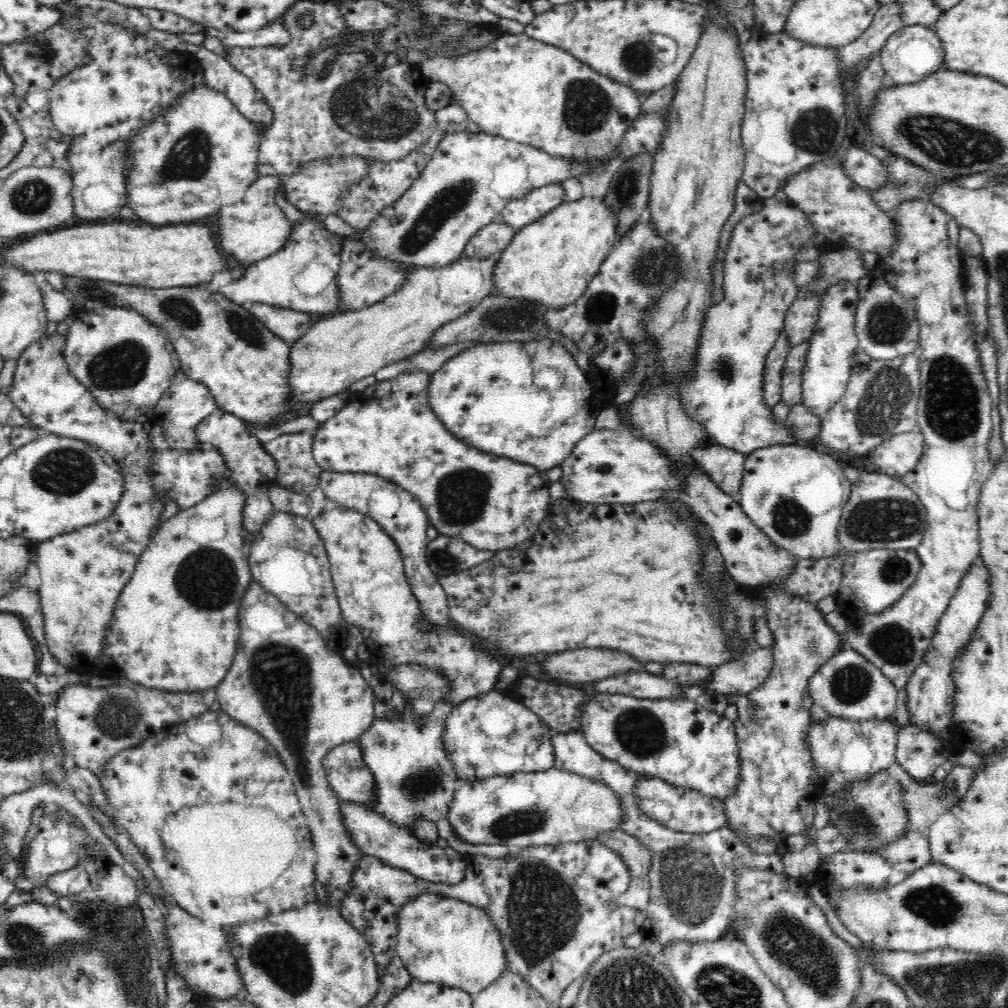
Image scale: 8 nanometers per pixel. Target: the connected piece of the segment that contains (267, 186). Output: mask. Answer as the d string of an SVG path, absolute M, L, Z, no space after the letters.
M277 176L259 177L248 187L244 198L215 212L218 216L218 232L215 234L224 256L232 256L242 266L249 267L284 248L294 230L294 222L286 218L275 199L277 188L283 182L284 179Z

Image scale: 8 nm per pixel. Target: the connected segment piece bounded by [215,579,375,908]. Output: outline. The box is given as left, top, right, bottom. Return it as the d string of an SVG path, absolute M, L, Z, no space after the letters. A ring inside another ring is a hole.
M252 579L248 585L239 604L238 618L241 628L237 642L238 650L224 680L215 688L220 710L230 715L232 720L259 732L278 752L293 780L318 856L314 880L317 902L339 908L340 903L351 896L353 875L364 855L354 845L344 825L340 799L330 787L326 769L322 767L322 760L332 748L348 741L358 740L372 726L375 718L373 688L366 682L360 669L352 667L348 661L342 659L342 656L339 658L336 654L330 654L319 632L280 602L276 595L266 594L265 588L262 588L258 580ZM264 598L266 598L266 604L278 610L286 622L286 630L272 634L268 638L270 642L260 638L260 634L256 634L244 624L246 608L250 608L252 604L258 604L258 600L264 600Z

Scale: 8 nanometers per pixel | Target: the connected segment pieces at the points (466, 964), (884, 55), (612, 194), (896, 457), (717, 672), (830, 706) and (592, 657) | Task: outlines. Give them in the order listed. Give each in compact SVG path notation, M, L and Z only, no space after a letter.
M423 893L398 910L397 956L414 979L434 982L478 995L496 982L508 969L502 937L482 907L460 899Z
M923 24L905 25L900 28L888 38L879 53L887 81L890 84L898 84L898 86L917 83L944 67L945 55L942 42L934 30L930 30Z
M643 152L623 161L618 171L612 176L609 189L603 197L603 201L610 207L616 217L617 238L626 236L626 232L640 220L649 204L650 176L653 174L653 154Z
M917 429L892 436L882 442L869 457L871 468L875 471L900 479L916 468L922 456L925 456L924 436Z
M772 648L752 653L713 668L703 690L726 694L747 694L761 685L774 666Z
M842 649L830 658L808 684L814 702L831 716L844 720L886 720L896 710L897 688L866 657L851 649Z
M584 648L548 654L539 661L540 668L546 676L560 679L568 683L583 684L602 680L627 670L644 670L646 662L634 660L622 652L610 652L606 648Z

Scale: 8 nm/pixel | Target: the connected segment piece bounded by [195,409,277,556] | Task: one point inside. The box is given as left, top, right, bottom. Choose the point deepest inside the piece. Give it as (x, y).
(253, 471)

